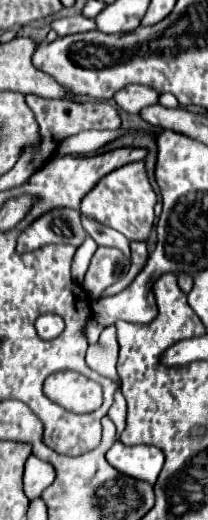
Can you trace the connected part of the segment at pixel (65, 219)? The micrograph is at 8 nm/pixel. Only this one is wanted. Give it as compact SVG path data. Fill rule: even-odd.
M58 207L32 221L18 237L18 253L34 251L48 243L70 243L80 247L86 239L86 231L80 223L80 211L70 207Z

